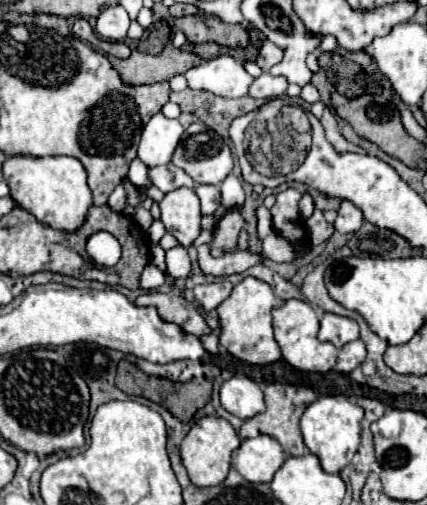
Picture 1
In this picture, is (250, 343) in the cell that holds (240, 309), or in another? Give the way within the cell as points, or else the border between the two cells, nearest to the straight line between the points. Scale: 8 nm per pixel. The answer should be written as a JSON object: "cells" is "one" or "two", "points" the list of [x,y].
{"cells":"one","points":[[238,328]]}

